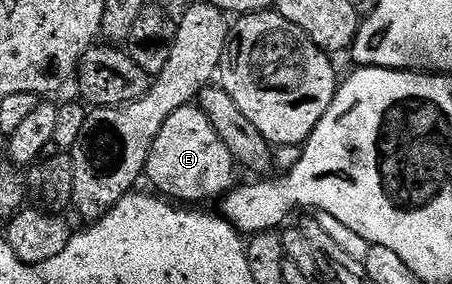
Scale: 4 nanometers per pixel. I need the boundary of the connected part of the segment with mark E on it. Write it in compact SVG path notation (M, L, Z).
M192 104L177 108L173 116L161 124L161 132L157 132L157 140L153 140L153 148L149 152L145 178L156 186L154 189L164 199L179 204L199 204L195 202L222 199L236 185L235 170L235 157L229 148L225 148L221 136L217 136L217 128L213 128L204 110Z

